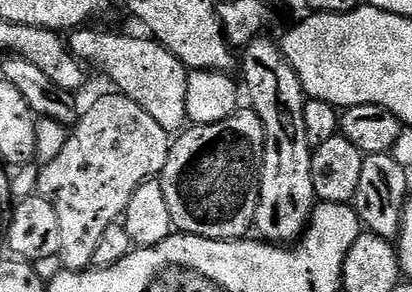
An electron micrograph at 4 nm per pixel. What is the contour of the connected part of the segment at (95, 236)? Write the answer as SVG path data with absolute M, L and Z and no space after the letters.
M113 94L114 96L102 96L99 100L94 100L86 108L86 113L77 117L76 123L73 125L72 131L67 135L64 142L64 150L60 150L60 154L56 154L56 158L52 158L52 162L41 165L42 173L38 176L37 195L42 196L52 206L52 210L56 212L56 219L60 222L60 250L58 251L57 263L62 263L61 267L67 272L80 272L89 269L93 262L93 255L100 238L103 237L106 227L119 223L120 217L125 213L128 202L132 198L132 194L136 194L136 190L148 179L161 177L164 166L168 162L168 154L172 143L171 133L164 130L164 126L160 126L160 122L156 122L156 118L152 118L152 114L148 114L148 110L140 110L140 106L136 106L136 102L132 102L132 98L121 94Z

